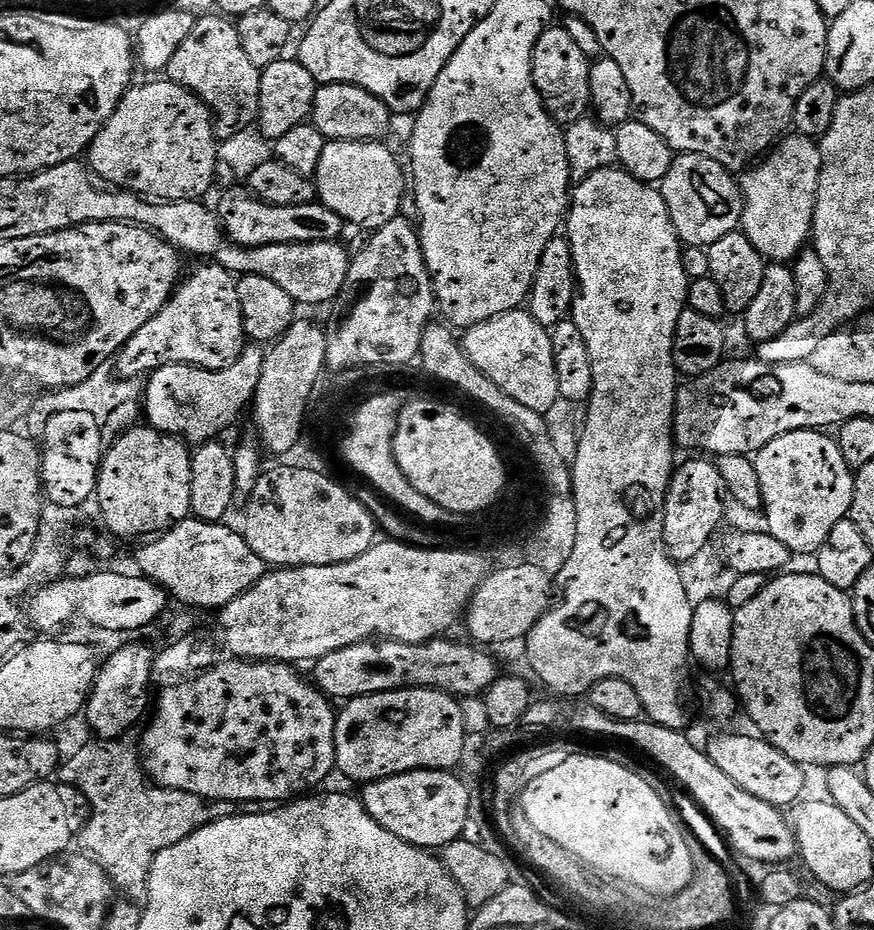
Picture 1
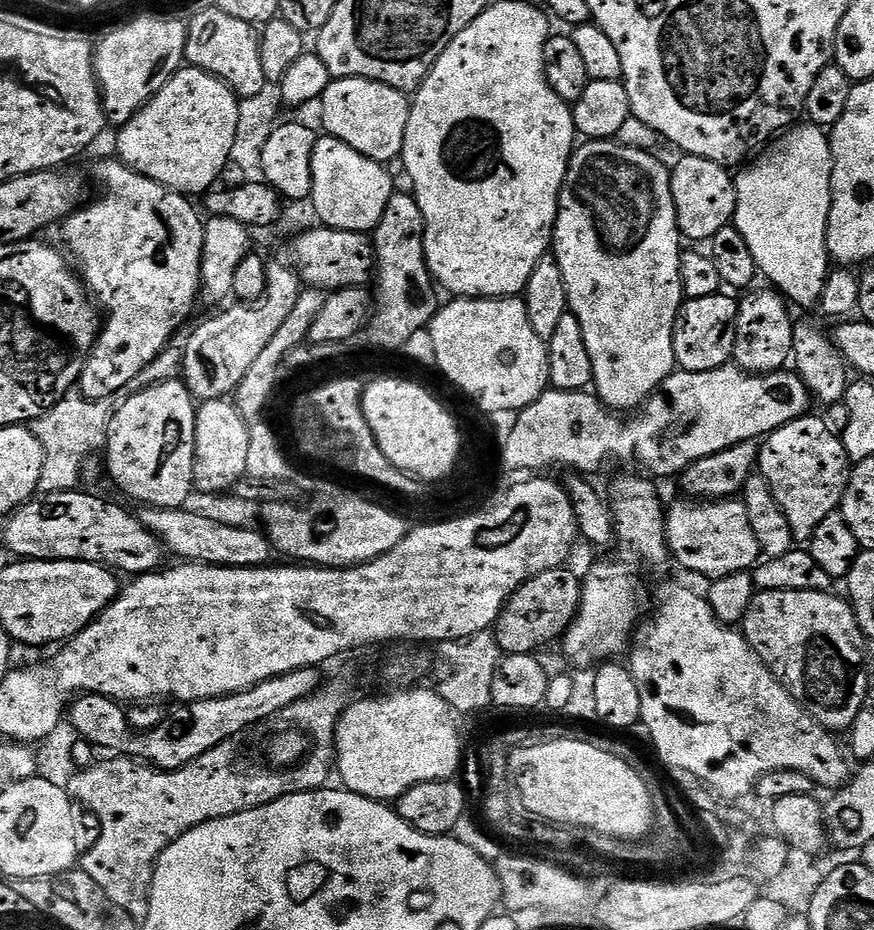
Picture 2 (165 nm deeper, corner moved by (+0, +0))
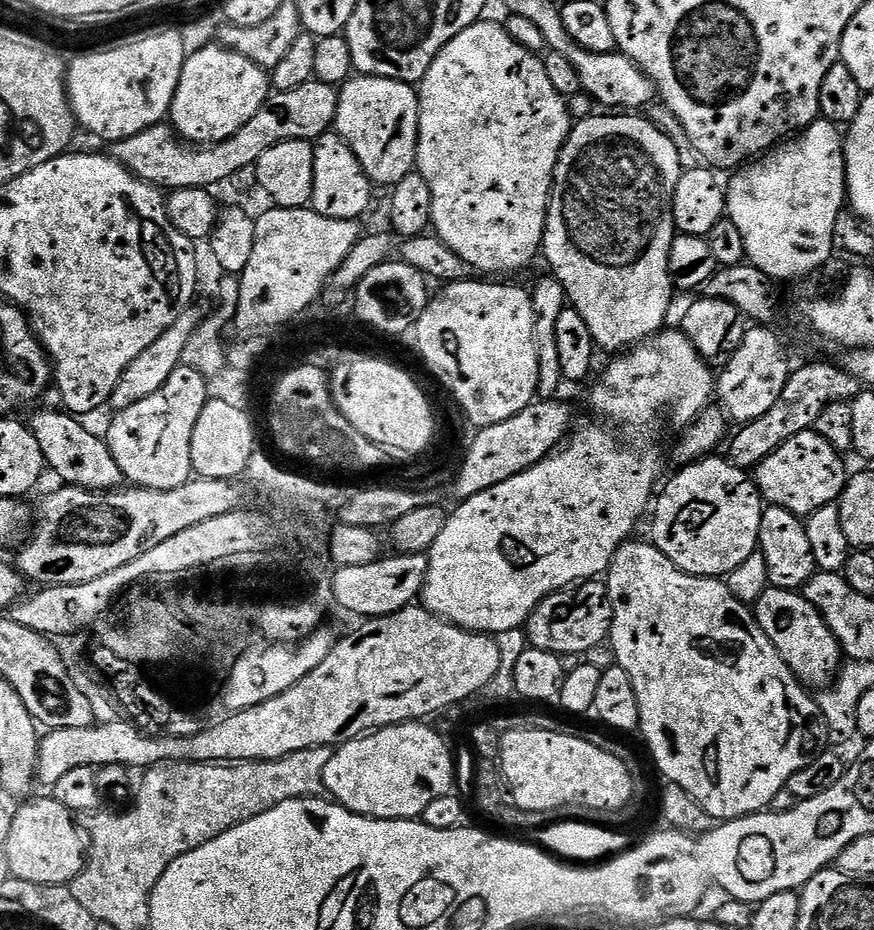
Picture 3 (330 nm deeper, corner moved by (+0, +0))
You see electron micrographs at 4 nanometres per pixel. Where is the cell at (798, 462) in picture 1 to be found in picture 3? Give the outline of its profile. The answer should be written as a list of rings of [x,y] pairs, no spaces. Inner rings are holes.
[[[816,431],[803,432],[790,438],[774,454],[767,456],[754,469],[760,495],[771,507],[790,510],[794,515],[807,518],[822,506],[835,504],[848,483],[849,469],[844,469],[845,457],[819,436]]]

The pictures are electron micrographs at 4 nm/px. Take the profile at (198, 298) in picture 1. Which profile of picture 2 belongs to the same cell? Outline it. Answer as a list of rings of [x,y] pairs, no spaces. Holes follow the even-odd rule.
[[[119,158],[111,159],[102,161],[96,168],[96,180],[104,187],[104,196],[93,204],[85,203],[77,208],[59,225],[59,243],[78,265],[79,275],[104,315],[100,336],[78,381],[78,391],[87,400],[110,399],[127,384],[134,383],[183,326],[196,304],[196,295],[199,297],[202,292],[200,263],[204,253],[204,220],[198,208],[196,213],[192,205],[195,203],[180,192],[138,174]]]

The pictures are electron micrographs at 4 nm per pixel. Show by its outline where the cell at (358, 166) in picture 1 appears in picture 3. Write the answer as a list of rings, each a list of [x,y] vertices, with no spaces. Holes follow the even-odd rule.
[[[336,131],[322,134],[314,142],[314,190],[312,191],[312,211],[331,220],[360,220],[363,212],[372,204],[374,185],[362,170],[354,150]]]

